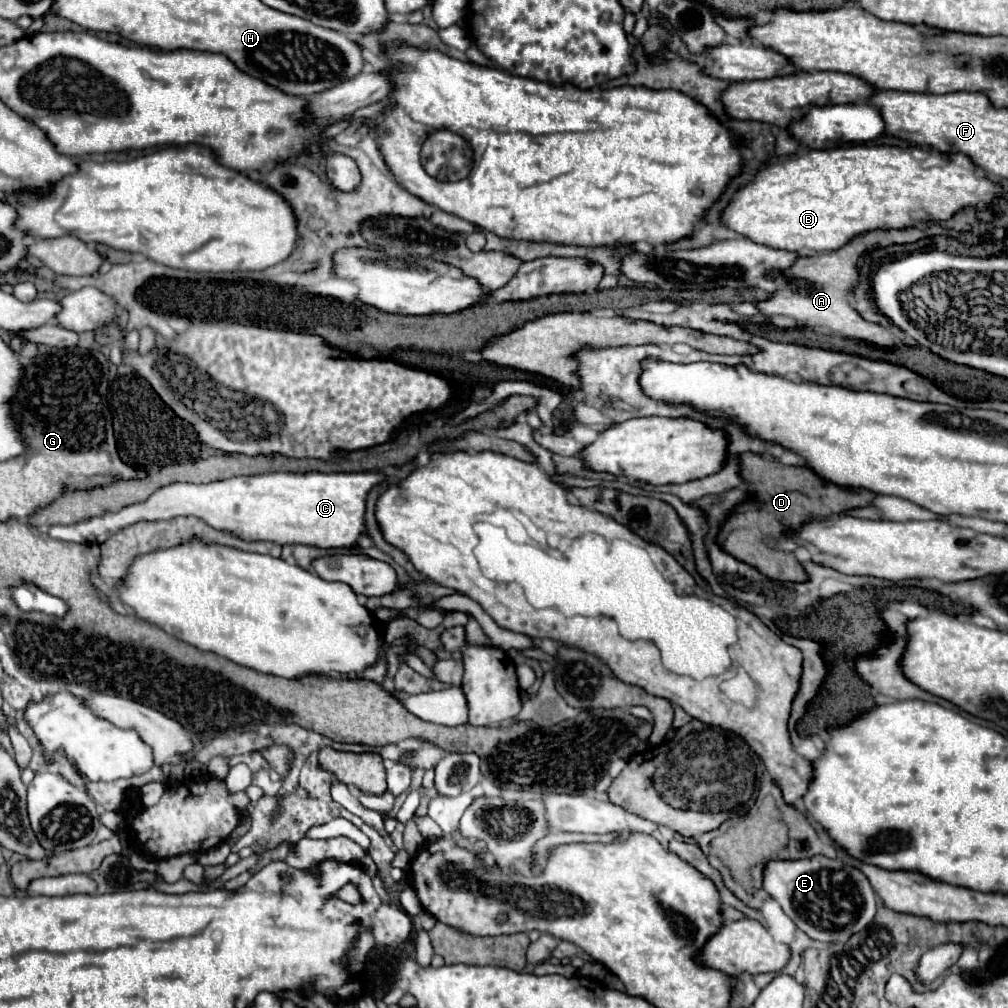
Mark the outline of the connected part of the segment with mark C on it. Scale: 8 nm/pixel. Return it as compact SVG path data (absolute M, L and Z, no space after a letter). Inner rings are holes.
M267 472L267 474L255 474L255 476L233 476L217 482L207 484L191 484L191 482L171 482L159 490L155 490L145 502L129 504L117 512L103 512L99 516L91 516L87 520L67 524L67 526L49 526L47 534L57 540L77 542L77 544L103 544L111 530L119 530L119 526L127 526L127 522L139 522L139 518L175 518L179 514L195 514L197 518L203 518L209 526L215 526L219 530L231 530L231 534L243 538L243 540L269 540L275 544L309 544L319 548L349 548L355 544L355 540L365 532L365 496L371 490L371 486L379 484L383 480L381 474L375 472L359 472L359 474L347 474L347 472L335 472L335 474L323 474L323 472Z

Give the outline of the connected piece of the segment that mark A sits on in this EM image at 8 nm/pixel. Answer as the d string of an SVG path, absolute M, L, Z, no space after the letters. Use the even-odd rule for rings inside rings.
M929 224L929 226L921 226L921 228L903 228L903 230L871 230L871 232L863 232L855 238L851 238L845 246L841 246L839 250L833 252L825 252L825 254L815 254L815 256L799 256L793 266L789 266L787 270L777 270L773 272L773 282L775 282L775 292L771 298L757 302L757 310L761 314L781 314L781 316L789 316L793 320L799 320L807 326L821 326L827 328L835 334L841 336L849 336L855 340L863 340L869 344L877 344L877 346L895 346L893 336L889 330L885 330L879 324L871 324L867 320L863 320L857 310L847 302L847 292L853 284L857 284L857 276L859 270L855 266L857 258L861 256L861 252L865 252L867 248L875 248L875 246L891 246L891 244L905 244L905 242L917 242L923 236L935 236L935 234L949 234L955 238L965 238L961 232L955 234L953 230L949 232L947 228L939 226L939 224Z

